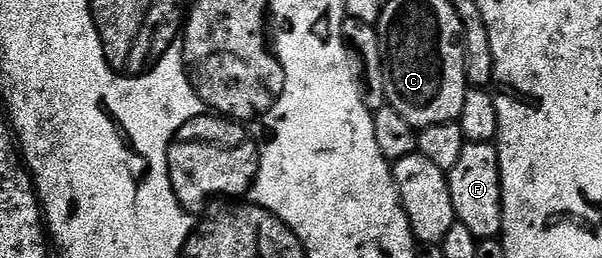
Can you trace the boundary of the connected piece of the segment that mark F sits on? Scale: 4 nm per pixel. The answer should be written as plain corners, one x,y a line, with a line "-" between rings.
467,142
457,159
457,164
449,172
447,179
449,196
453,200
455,221
465,224
469,232
480,240
495,240
503,233
503,189
501,188
501,172
499,171
499,151
490,142

